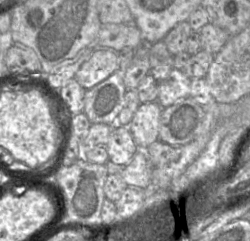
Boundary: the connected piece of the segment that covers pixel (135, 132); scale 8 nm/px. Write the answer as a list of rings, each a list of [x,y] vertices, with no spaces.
[[[158,102],[141,104],[127,127],[140,150],[146,150],[159,140],[160,117],[163,108]]]

